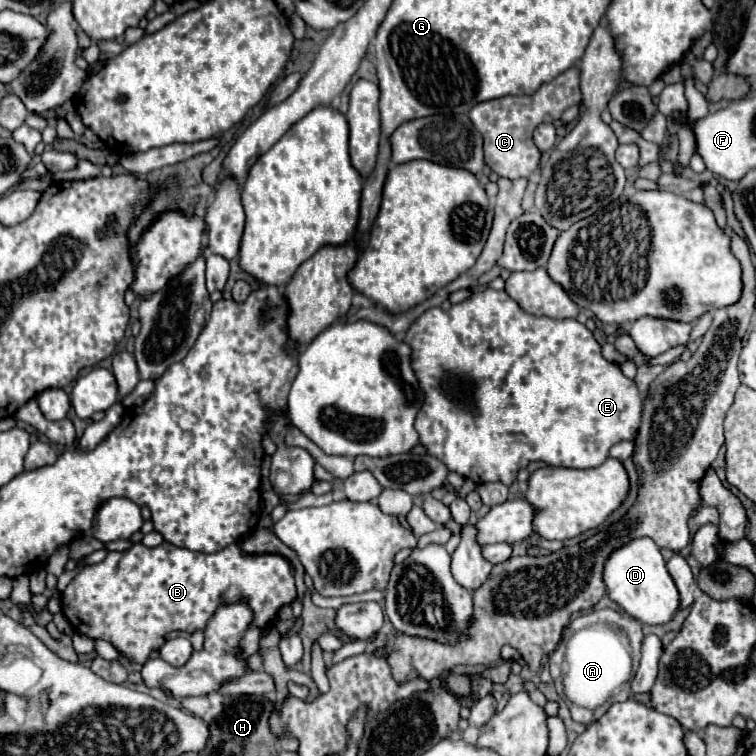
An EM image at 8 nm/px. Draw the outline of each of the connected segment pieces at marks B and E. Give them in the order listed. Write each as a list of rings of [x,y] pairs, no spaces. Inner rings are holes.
[[[168,541],[160,543],[158,547],[144,547],[144,543],[134,543],[126,551],[108,553],[108,557],[102,563],[88,565],[86,569],[82,569],[70,581],[70,585],[64,589],[60,597],[62,613],[72,623],[74,631],[84,633],[92,639],[110,641],[122,653],[122,657],[134,659],[138,663],[146,663],[148,655],[154,649],[162,647],[164,637],[168,633],[172,631],[192,633],[196,629],[204,629],[206,621],[212,617],[212,613],[222,601],[240,601],[240,599],[246,599],[254,611],[252,625],[262,627],[274,621],[278,609],[296,599],[296,585],[290,561],[282,555],[270,555],[270,553],[250,555],[244,553],[236,543],[210,555],[180,549]]]
[[[484,289],[474,293],[466,301],[452,305],[448,311],[440,307],[428,309],[410,325],[404,341],[412,347],[412,369],[416,371],[420,389],[424,391],[424,403],[414,421],[414,427],[420,435],[420,445],[426,449],[428,455],[440,459],[448,467],[448,471],[472,479],[476,485],[490,483],[490,481],[502,481],[504,485],[512,485],[516,481],[518,471],[526,469],[530,461],[544,461],[552,467],[576,467],[576,469],[598,467],[608,457],[612,445],[620,441],[630,441],[638,433],[640,417],[642,417],[640,391],[634,379],[628,379],[616,363],[610,363],[600,355],[602,349],[594,339],[592,331],[588,331],[586,325],[578,323],[576,319],[550,319],[550,317],[536,317],[532,313],[526,313],[506,291]]]

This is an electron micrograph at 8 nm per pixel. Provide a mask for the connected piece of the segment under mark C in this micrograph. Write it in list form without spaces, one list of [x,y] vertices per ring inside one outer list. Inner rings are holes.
[[[572,67],[572,69],[564,71],[558,79],[554,79],[550,83],[544,83],[534,95],[522,95],[522,97],[506,95],[506,97],[500,97],[500,99],[478,103],[470,111],[470,119],[472,119],[474,127],[484,137],[486,163],[498,177],[520,179],[520,177],[530,177],[532,175],[532,171],[540,163],[540,151],[532,141],[532,131],[540,123],[560,119],[562,111],[568,109],[568,107],[556,107],[556,103],[578,105],[582,101],[580,91],[578,91],[578,77],[580,77],[580,71]],[[556,87],[558,87],[558,95],[556,95]]]

